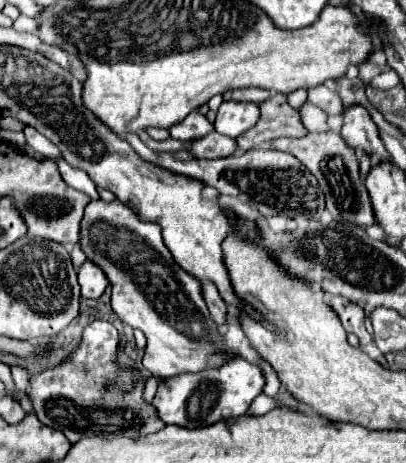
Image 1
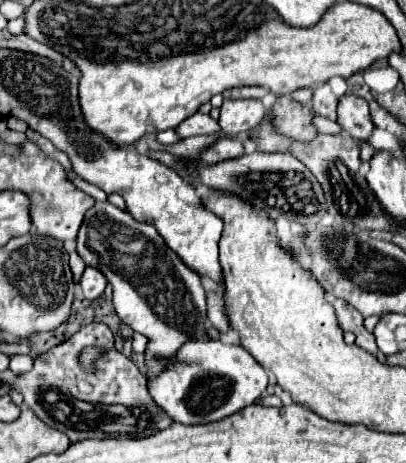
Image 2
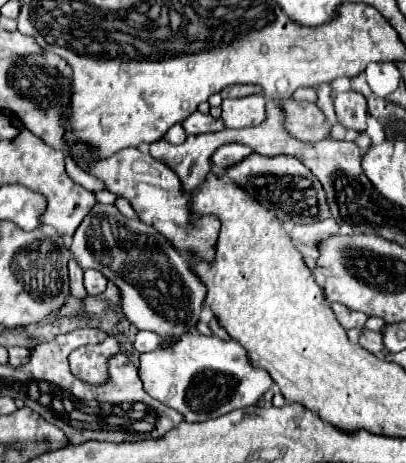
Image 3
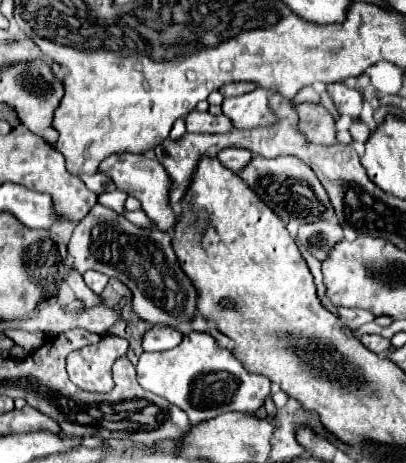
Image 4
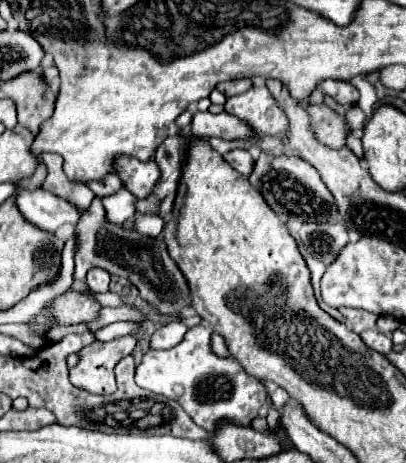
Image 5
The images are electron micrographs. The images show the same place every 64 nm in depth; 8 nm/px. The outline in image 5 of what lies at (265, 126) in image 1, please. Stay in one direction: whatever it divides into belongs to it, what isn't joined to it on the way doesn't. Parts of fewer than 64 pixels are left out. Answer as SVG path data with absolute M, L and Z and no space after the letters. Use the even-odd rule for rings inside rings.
M310 104L306 110L308 110L310 118L312 118L314 132L316 132L318 140L322 144L326 144L330 148L336 148L336 150L346 146L346 138L350 134L350 128L348 128L344 116L338 116L326 104L320 104L320 106Z

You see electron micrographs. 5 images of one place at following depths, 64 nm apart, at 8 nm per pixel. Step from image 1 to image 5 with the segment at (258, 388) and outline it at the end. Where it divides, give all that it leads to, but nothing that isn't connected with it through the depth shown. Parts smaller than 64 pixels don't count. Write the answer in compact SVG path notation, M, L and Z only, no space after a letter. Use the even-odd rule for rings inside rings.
M198 324L190 328L182 342L170 350L148 350L136 368L138 386L176 400L188 416L202 428L214 432L220 422L238 426L250 424L264 406L264 386L250 378L236 360L224 360L210 350L210 328Z

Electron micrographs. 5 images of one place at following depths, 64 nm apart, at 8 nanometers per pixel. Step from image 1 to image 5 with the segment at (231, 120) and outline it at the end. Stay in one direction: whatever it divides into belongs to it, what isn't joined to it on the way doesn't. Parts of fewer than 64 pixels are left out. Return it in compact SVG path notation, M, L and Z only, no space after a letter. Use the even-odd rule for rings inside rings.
M254 82L250 90L228 98L224 110L246 120L262 134L284 134L288 130L288 116L280 110L274 96L262 82Z

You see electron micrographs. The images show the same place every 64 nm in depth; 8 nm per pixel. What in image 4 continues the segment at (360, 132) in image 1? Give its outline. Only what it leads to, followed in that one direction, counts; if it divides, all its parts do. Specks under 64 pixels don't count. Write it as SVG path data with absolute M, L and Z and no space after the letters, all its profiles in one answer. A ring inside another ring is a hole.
M336 82L336 84L328 84L326 86L326 92L334 100L336 108L340 110L340 114L348 114L352 118L358 118L360 116L362 94L358 94L358 90L352 90L352 88L344 86L342 82Z

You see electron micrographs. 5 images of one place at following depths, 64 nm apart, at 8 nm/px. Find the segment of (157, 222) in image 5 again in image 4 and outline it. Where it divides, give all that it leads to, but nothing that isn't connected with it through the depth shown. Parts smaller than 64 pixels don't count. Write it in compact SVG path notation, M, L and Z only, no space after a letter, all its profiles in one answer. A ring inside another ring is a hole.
M134 210L134 212L126 212L126 218L132 222L132 224L136 224L136 226L140 226L140 228L148 228L148 230L154 230L156 226L148 220L148 216L146 216L146 212L142 212L142 210Z

